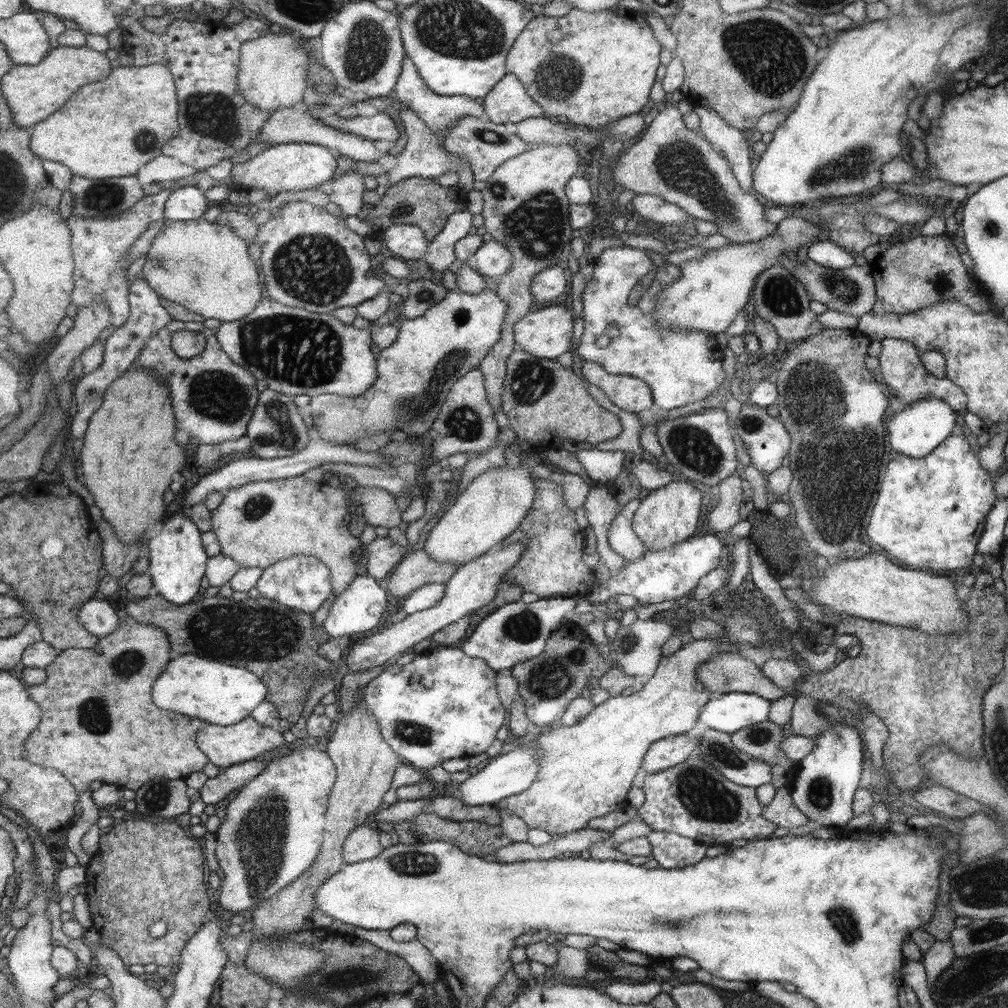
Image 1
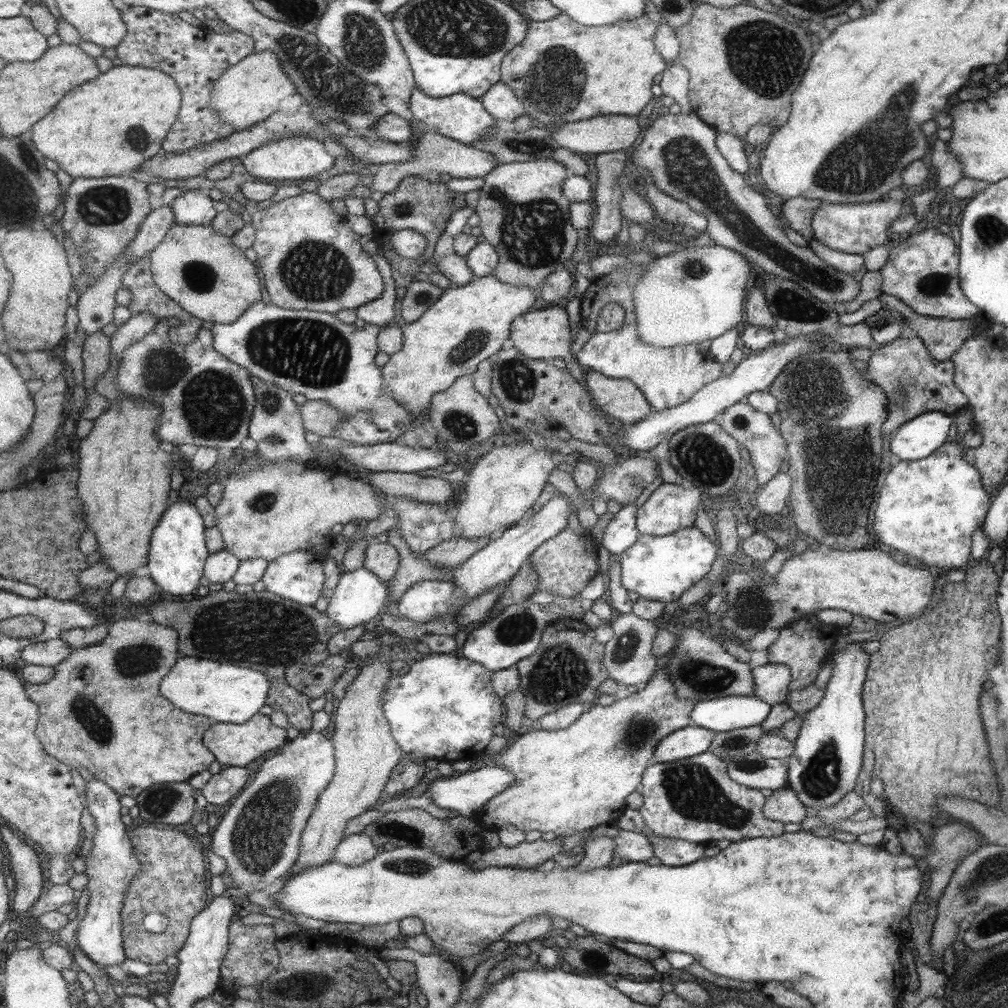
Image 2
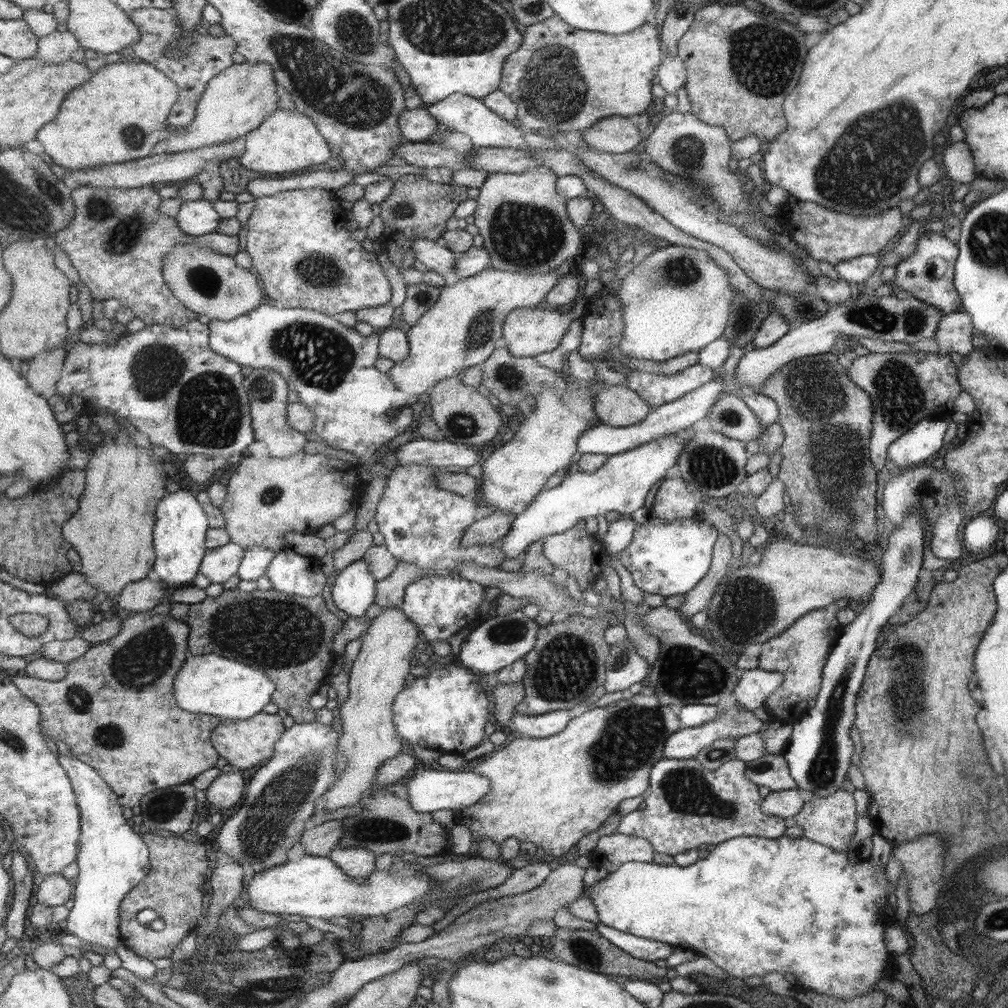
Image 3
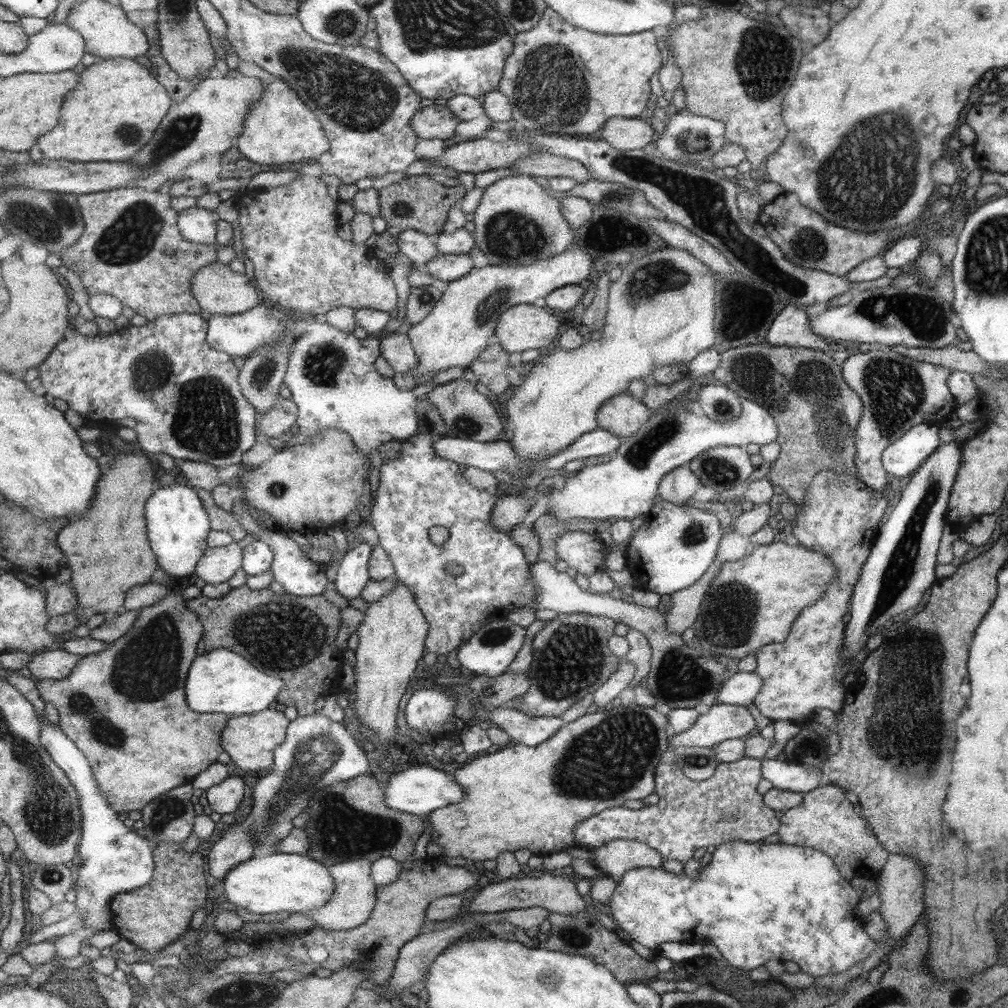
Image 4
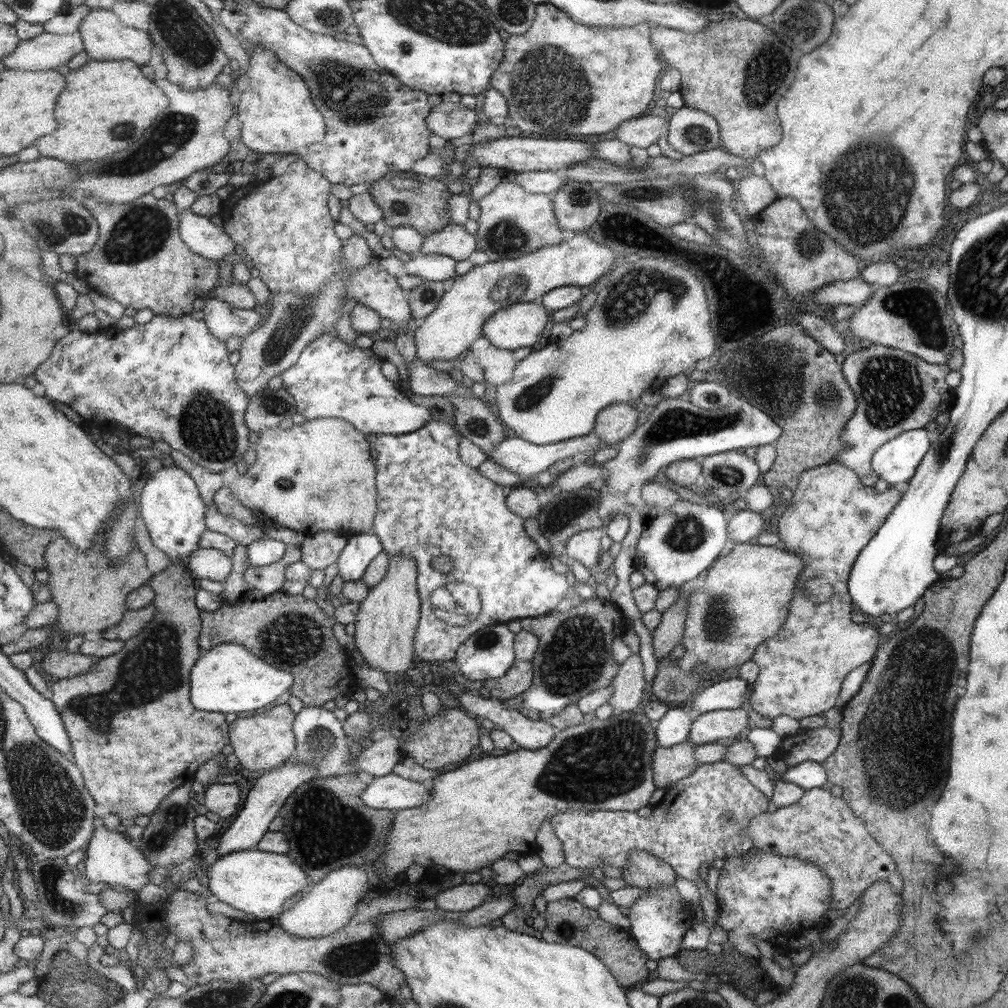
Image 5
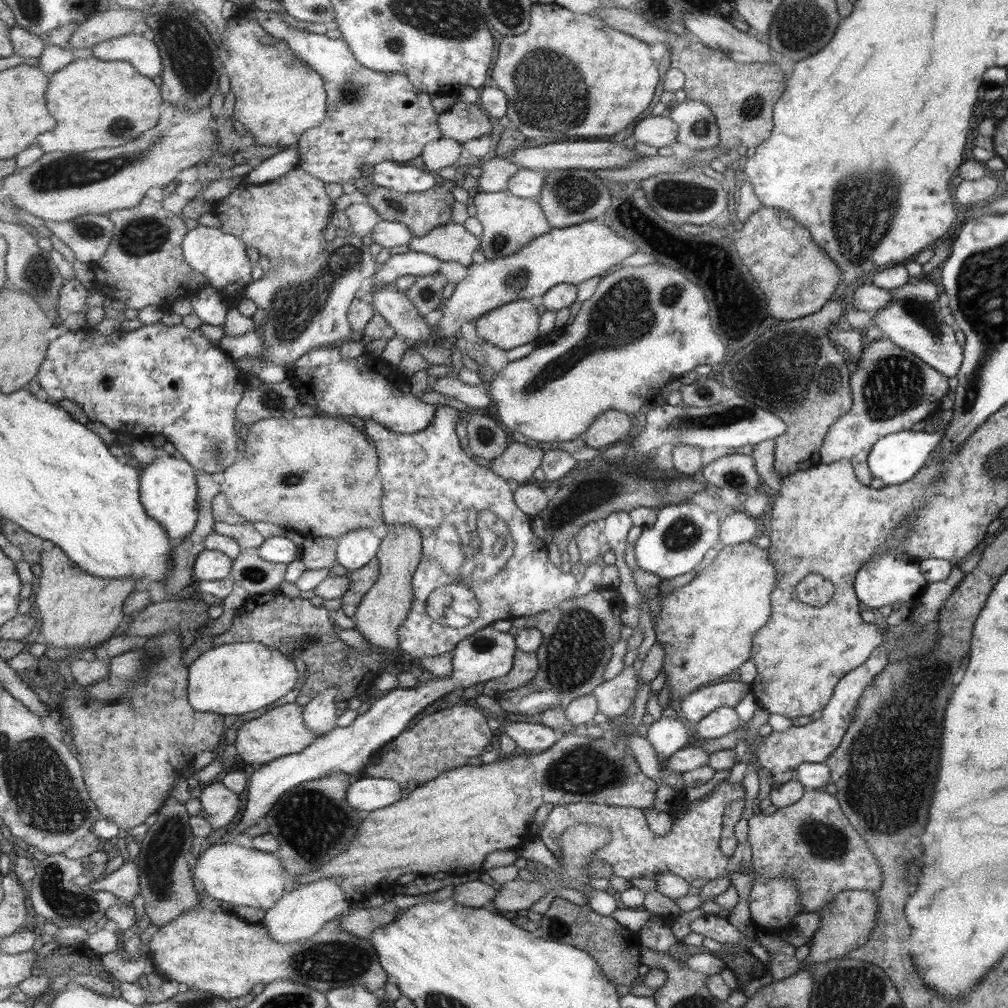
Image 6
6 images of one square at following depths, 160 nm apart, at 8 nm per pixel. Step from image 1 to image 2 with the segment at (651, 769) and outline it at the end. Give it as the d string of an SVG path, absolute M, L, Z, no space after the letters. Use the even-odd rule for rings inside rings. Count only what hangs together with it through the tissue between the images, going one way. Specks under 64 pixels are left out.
M690 724L661 738L653 753L653 760L655 763L673 762L701 754L708 750L713 736L711 730Z

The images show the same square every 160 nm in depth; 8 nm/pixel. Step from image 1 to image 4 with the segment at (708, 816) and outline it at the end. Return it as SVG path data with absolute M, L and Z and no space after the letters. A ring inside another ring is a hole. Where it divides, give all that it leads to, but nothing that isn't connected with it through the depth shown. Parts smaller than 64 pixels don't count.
M743 757L735 762L719 763L714 773L703 781L694 781L685 776L684 772L675 763L667 759L657 765L656 790L659 797L657 804L644 806L639 810L627 812L622 806L613 807L597 815L593 815L575 827L574 845L595 850L605 846L615 839L636 840L655 850L663 859L675 860L685 864L691 860L693 852L707 846L721 846L729 841L759 842L765 836L777 833L780 822L775 812L761 802L761 796L755 792L755 786L761 780L759 760Z

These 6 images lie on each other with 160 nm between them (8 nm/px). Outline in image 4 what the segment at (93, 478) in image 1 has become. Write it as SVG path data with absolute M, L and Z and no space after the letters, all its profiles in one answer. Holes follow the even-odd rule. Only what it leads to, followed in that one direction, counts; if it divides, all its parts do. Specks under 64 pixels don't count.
M136 449L133 453L116 452L115 460L108 469L103 469L101 478L96 486L95 496L92 498L89 510L64 527L58 536L60 549L65 553L64 566L72 571L71 582L77 592L80 607L91 608L96 613L106 617L120 614L126 602L127 594L134 586L151 583L153 572L160 568L157 555L152 549L152 542L148 537L148 518L145 518L147 502L156 493L158 485L155 466Z

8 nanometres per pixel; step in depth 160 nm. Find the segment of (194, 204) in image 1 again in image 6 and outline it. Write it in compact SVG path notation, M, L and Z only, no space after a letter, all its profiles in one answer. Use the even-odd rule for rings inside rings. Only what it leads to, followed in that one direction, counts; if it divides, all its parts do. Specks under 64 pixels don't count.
M197 225L188 232L185 237L185 258L187 262L199 272L205 273L209 278L211 286L215 287L225 299L228 305L234 302L240 303L243 299L244 288L252 283L253 264L247 256L247 245L245 241L234 234L227 234L221 228ZM237 296L242 298L237 300ZM236 299L236 300L235 300Z

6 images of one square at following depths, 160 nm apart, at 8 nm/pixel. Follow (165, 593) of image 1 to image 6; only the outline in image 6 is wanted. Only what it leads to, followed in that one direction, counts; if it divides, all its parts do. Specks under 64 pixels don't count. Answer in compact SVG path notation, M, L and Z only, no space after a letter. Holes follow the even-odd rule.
M167 456L147 465L142 472L140 497L147 514L157 519L171 540L185 540L195 529L200 518L200 490L197 471L185 458Z

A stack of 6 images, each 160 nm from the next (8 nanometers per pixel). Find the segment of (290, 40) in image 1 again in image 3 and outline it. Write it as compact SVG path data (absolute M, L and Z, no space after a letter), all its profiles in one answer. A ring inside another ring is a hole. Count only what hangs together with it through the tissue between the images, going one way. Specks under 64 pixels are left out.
M235 63L218 74L209 84L197 106L197 117L189 128L172 130L168 126L168 141L163 153L178 153L205 148L244 137L257 130L265 120L279 111L276 70L268 63Z

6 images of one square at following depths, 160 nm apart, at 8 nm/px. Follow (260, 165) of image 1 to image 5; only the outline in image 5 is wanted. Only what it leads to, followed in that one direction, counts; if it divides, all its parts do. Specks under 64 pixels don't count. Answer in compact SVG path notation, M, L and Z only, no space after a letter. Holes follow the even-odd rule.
M256 46L253 52L247 52L249 55L249 67L245 71L245 76L249 80L249 88L245 89L236 104L238 120L242 122L240 128L241 140L255 152L259 154L301 154L309 146L317 142L323 142L327 134L327 125L325 117L314 103L311 89L305 82L305 79L285 66L274 52Z

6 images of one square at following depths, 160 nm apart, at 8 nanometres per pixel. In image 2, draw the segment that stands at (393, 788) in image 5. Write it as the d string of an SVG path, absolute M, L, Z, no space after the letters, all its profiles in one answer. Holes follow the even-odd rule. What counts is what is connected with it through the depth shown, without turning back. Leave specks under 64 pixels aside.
M485 765L475 770L455 773L450 777L441 777L433 780L428 786L429 800L434 806L448 811L456 811L459 816L472 817L477 810L481 809L489 799L493 799L513 785L514 774L499 765Z

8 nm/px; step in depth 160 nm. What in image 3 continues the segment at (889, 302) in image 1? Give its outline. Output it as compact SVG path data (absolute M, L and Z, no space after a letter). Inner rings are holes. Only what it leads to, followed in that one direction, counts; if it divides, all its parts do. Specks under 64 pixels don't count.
M924 232L916 240L913 252L893 266L895 272L891 282L892 286L909 292L913 298L920 299L925 305L935 307L943 315L962 311L960 298L953 284L954 262L957 255L957 245L945 238L943 234ZM933 258L943 258L943 262L945 262L945 272L941 274L940 278L931 278L933 268L937 268L937 266L933 266Z

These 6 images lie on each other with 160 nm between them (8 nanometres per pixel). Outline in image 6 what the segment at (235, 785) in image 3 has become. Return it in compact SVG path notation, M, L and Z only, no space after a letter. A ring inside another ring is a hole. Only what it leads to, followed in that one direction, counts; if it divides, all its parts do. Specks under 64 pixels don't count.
M222 783L211 784L205 788L199 801L208 814L207 820L213 830L231 824L241 808L239 794L232 792Z

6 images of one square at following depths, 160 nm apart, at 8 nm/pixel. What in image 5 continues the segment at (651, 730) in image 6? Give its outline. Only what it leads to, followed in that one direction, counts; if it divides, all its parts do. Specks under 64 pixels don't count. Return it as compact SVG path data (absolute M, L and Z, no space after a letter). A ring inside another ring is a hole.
M677 706L667 709L657 721L657 742L660 742L662 747L683 743L687 740L691 728L692 722L687 707Z

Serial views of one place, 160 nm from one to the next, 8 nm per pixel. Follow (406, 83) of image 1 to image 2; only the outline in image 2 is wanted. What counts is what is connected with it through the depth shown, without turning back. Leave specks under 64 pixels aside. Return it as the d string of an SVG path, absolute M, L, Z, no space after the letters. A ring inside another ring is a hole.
M415 84L408 103L411 116L419 125L435 126L438 135L461 144L469 145L473 143L483 133L486 133L491 125L495 125L495 120L483 109L479 100L466 94L457 93L450 94L448 97L435 98L421 92L421 89Z

